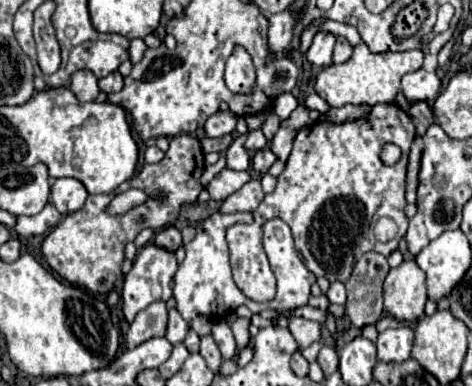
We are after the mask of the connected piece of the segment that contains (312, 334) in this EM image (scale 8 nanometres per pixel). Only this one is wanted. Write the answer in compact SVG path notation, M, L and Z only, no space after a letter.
M292 318L290 320L290 332L296 338L300 348L310 346L312 342L318 342L322 338L322 326L314 320L306 320L306 318Z

